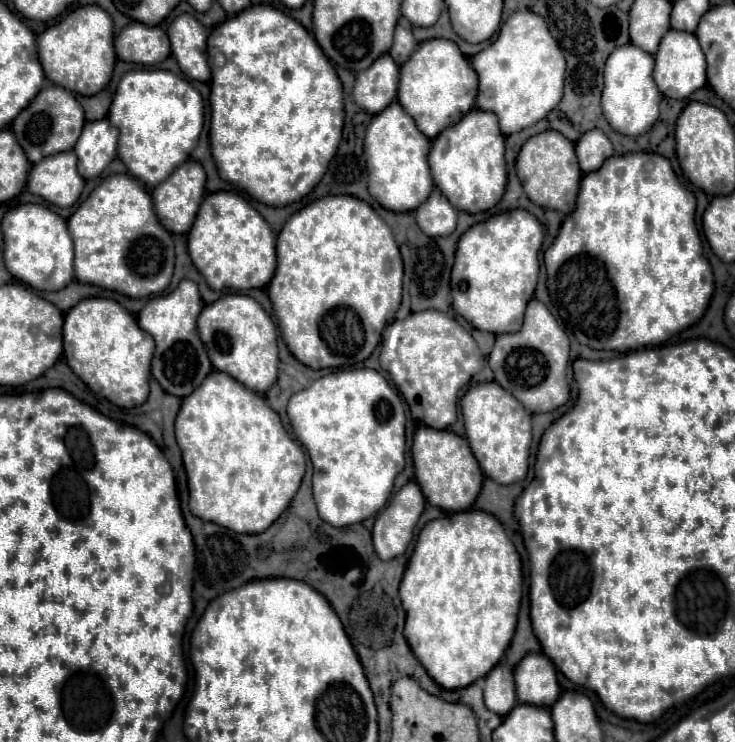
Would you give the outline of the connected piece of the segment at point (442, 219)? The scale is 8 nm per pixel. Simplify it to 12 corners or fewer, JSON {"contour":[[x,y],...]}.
{"contour":[[438,189],[416,209],[430,237],[456,229],[456,209]]}

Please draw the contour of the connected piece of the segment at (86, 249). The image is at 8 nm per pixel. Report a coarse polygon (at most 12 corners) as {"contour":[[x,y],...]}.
{"contour":[[106,177],[68,219],[80,283],[168,287],[172,235],[136,177]]}

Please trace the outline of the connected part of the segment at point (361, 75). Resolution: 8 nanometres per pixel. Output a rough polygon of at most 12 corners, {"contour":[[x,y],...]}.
{"contour":[[380,55],[356,73],[354,101],[380,113],[396,99],[398,65]]}

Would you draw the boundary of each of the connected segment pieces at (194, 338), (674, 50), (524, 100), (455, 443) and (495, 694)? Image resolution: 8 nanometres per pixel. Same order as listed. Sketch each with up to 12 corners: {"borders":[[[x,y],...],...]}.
{"borders":[[[196,283],[150,299],[138,325],[156,341],[152,377],[190,395],[212,371],[196,331]],[[692,33],[662,37],[654,81],[686,99],[706,83],[706,59]],[[514,11],[470,59],[476,107],[504,135],[562,99],[564,55],[546,21]],[[419,427],[416,481],[434,507],[472,507],[484,475],[468,441]],[[498,663],[484,685],[484,703],[504,717],[516,705],[512,669]]]}

